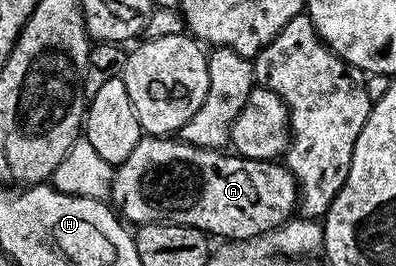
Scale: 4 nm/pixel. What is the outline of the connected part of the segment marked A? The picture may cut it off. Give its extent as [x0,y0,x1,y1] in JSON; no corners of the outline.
[110,135,298,241]

